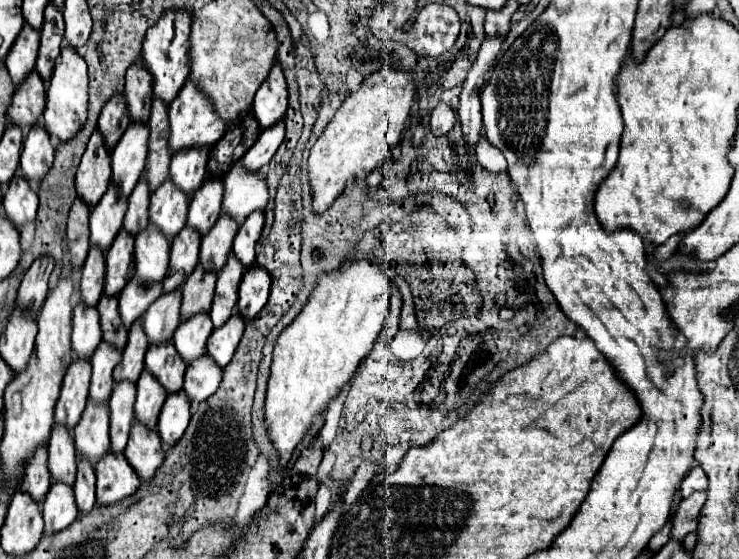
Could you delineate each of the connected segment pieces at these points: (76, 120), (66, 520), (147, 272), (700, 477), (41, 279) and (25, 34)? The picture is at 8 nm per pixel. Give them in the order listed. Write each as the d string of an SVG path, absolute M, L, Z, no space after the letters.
M64 47L54 75L50 77L50 87L46 91L46 107L44 107L44 127L46 131L56 137L58 141L72 139L84 125L88 111L88 75L86 75L86 61L78 55L76 49Z
M54 481L50 485L50 491L46 493L42 507L46 533L58 533L78 517L74 489L72 485L64 485L62 481Z
M150 223L136 235L136 277L142 283L162 281L170 261L170 241L164 233Z
M696 465L690 473L688 479L682 483L682 497L690 497L694 491L704 491L708 489L708 477L706 473Z
M44 255L36 259L36 263L30 265L26 271L20 291L18 291L18 301L16 305L20 309L32 309L38 311L48 295L48 279L54 269L54 259L50 255Z
M24 23L20 35L16 37L16 43L12 45L10 53L6 55L4 63L10 71L10 77L14 85L20 85L20 81L34 69L36 57L38 57L38 37L40 33L32 29L28 23Z

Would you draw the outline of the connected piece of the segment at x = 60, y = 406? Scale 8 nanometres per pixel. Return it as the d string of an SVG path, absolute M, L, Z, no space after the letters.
M74 359L64 375L62 391L56 403L54 421L66 425L68 429L74 429L80 421L80 415L86 407L88 399L88 387L90 387L90 375L92 367L86 359Z

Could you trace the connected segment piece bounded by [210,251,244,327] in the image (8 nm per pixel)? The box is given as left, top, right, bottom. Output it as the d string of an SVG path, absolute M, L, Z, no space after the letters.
M230 251L224 269L220 269L220 273L218 273L216 293L214 293L214 301L212 301L212 309L210 309L214 327L224 325L228 321L228 317L234 313L236 301L238 301L238 285L240 285L242 275L244 275L244 265Z

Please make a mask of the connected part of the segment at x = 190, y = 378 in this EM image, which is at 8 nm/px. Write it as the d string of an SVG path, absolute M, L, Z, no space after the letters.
M204 353L186 367L184 391L188 393L192 403L206 401L206 397L210 397L218 389L220 379L222 379L222 369L208 353Z

